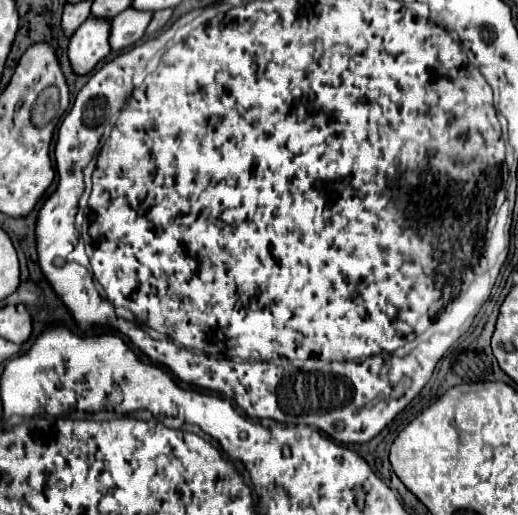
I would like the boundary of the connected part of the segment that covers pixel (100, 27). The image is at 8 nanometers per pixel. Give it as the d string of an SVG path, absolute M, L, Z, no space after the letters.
M88 16L74 32L68 46L68 58L76 74L90 72L102 58L110 54L110 20Z

